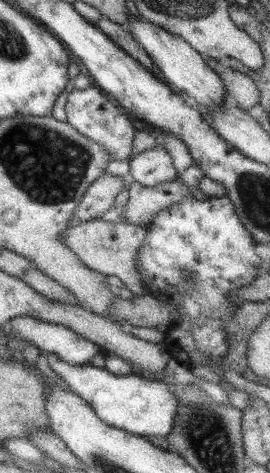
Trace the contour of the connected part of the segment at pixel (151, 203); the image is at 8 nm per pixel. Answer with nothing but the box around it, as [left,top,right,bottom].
[124,177,192,227]

